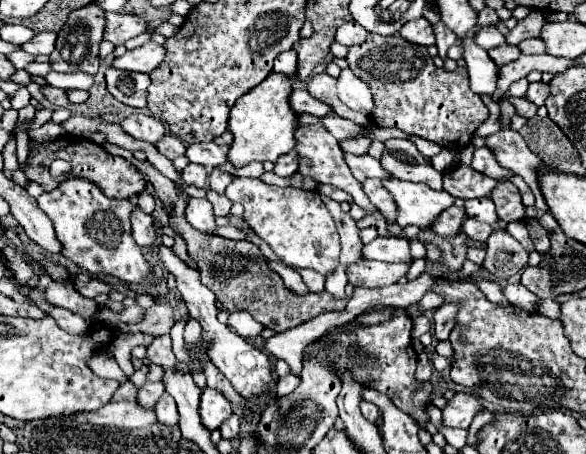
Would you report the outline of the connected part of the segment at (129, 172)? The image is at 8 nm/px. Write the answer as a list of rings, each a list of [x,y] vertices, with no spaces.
[[[64,135],[52,143],[40,143],[34,151],[34,155],[28,159],[30,167],[24,167],[28,179],[38,181],[44,191],[52,191],[58,187],[60,179],[50,175],[50,163],[54,159],[66,159],[72,165],[72,173],[74,177],[86,177],[92,179],[94,183],[100,185],[100,189],[112,197],[112,199],[130,199],[134,195],[140,195],[146,189],[146,179],[144,175],[136,169],[136,165],[132,165],[128,159],[120,157],[120,155],[110,155],[108,151],[104,151],[100,145],[84,139],[84,137],[74,137],[74,135]]]

